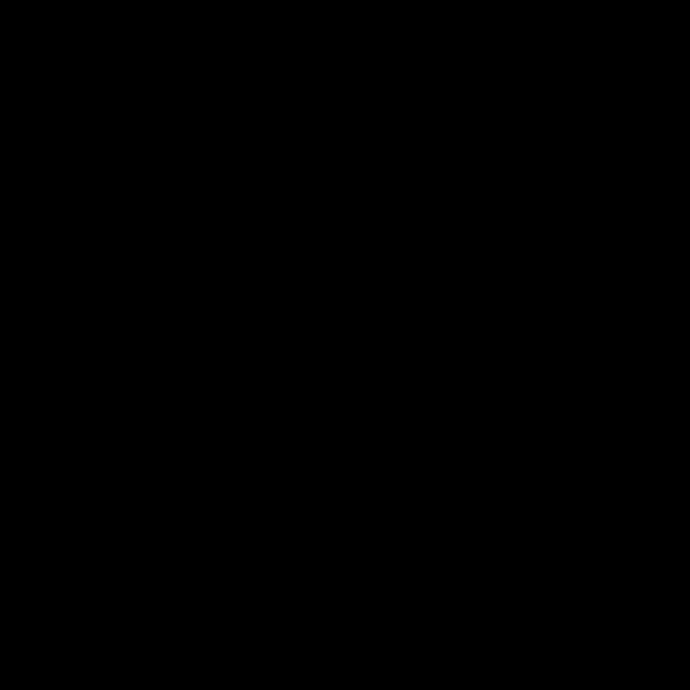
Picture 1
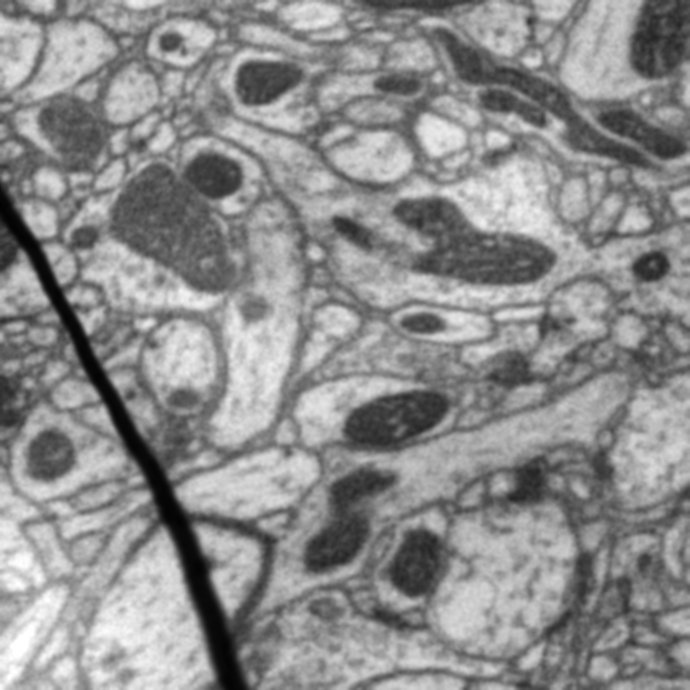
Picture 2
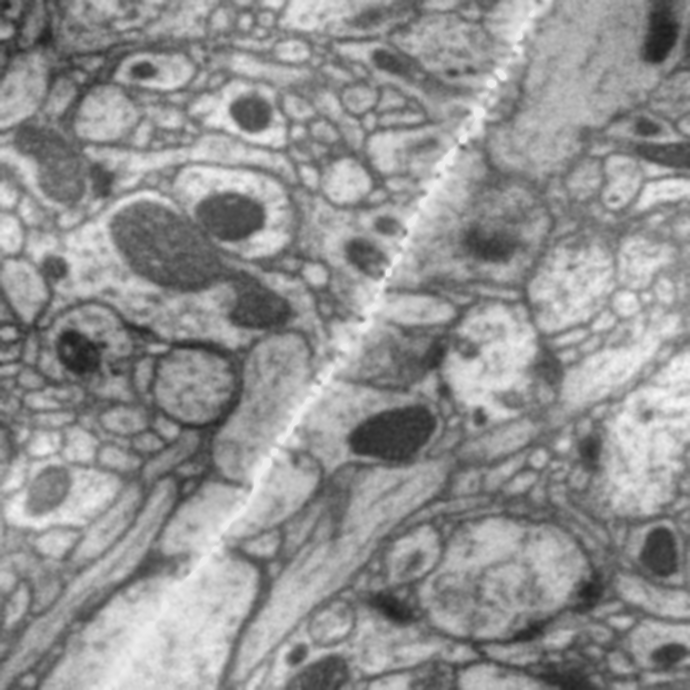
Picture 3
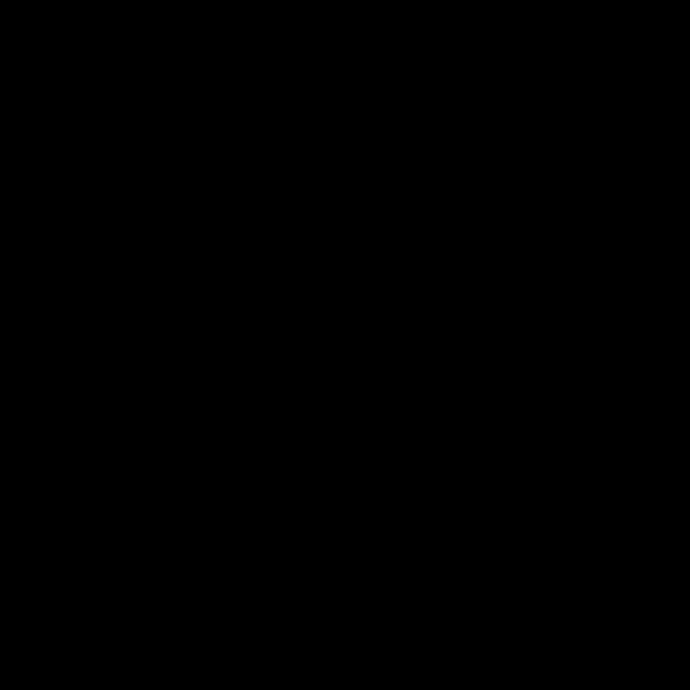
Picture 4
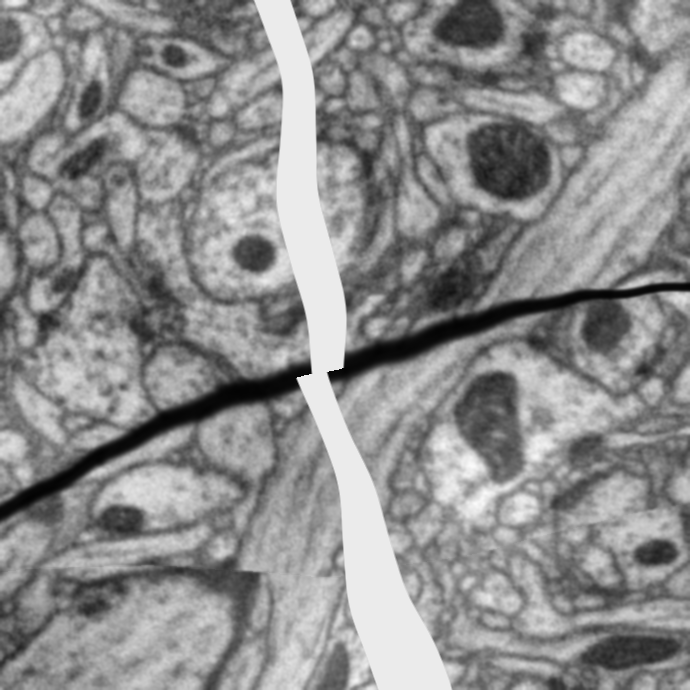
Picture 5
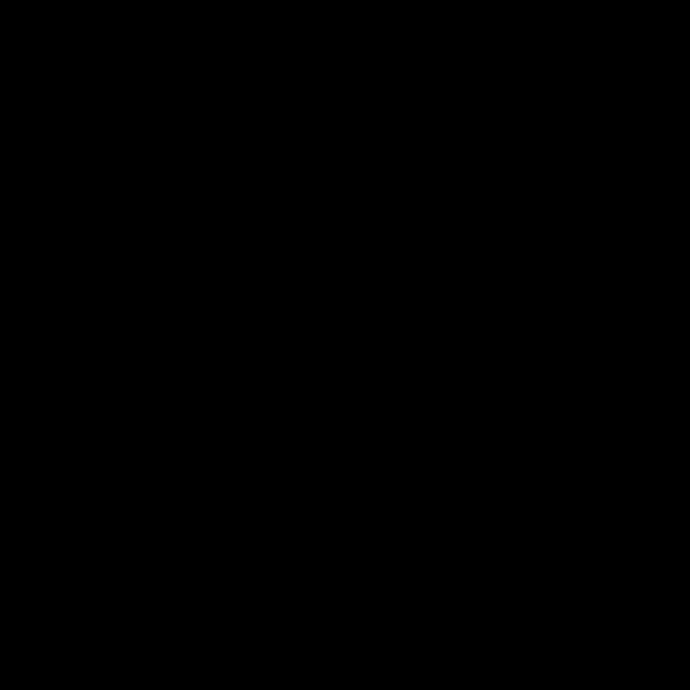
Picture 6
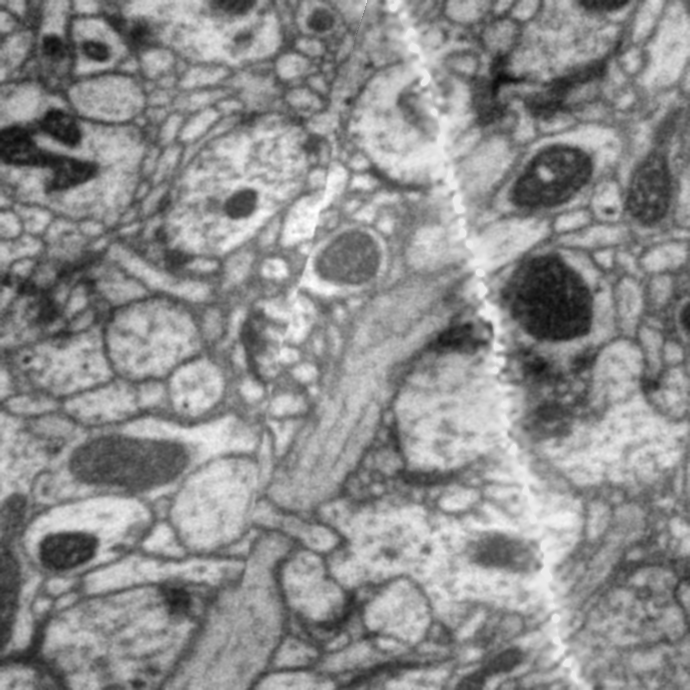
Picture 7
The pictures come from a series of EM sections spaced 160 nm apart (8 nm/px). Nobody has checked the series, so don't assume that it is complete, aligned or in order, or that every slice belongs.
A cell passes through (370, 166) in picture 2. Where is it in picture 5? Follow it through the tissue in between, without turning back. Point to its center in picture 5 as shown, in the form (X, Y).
(418, 213)

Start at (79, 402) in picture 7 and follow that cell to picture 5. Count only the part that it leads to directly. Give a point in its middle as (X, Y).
(101, 438)

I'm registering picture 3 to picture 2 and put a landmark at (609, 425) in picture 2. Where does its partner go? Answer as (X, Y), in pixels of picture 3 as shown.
(598, 408)

